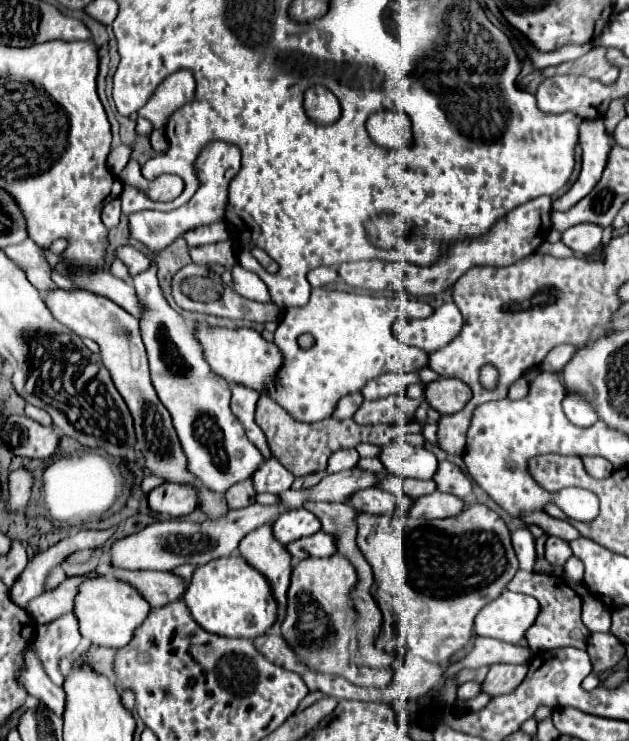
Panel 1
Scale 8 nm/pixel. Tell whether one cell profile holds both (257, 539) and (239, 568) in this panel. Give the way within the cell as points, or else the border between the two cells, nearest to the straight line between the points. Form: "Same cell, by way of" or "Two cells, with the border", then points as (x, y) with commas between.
Two cells, with the border (238, 553), (270, 581), (274, 598), (278, 603), (277, 624)

